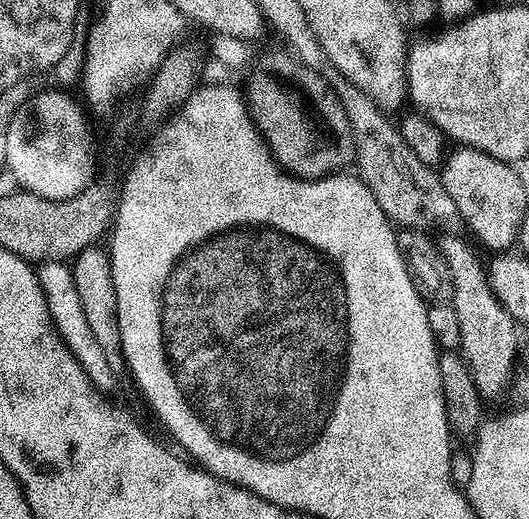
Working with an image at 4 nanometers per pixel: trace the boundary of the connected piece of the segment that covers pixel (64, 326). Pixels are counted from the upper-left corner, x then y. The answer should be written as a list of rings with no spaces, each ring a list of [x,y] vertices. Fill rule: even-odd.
[[[65,262],[43,263],[37,268],[40,289],[44,289],[46,300],[48,301],[48,311],[52,313],[52,321],[60,333],[62,340],[72,349],[76,361],[88,373],[90,380],[98,386],[98,390],[103,393],[110,393],[114,387],[116,373],[112,365],[108,365],[108,360],[104,358],[104,353],[100,350],[100,345],[96,342],[96,337],[92,333],[92,328],[88,326],[88,320],[84,314],[84,308],[80,301],[74,272]]]

